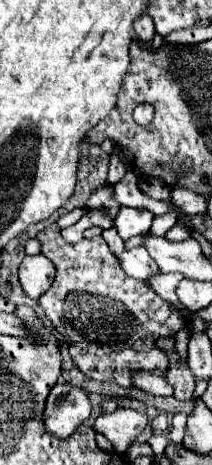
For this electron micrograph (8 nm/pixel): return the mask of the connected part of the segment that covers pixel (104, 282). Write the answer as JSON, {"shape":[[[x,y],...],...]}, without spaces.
{"shape":[[[57,223],[45,227],[37,239],[41,241],[41,253],[53,261],[57,267],[57,277],[53,285],[39,297],[39,305],[45,309],[47,317],[53,321],[55,329],[67,337],[69,341],[69,353],[73,357],[73,363],[89,377],[97,381],[115,381],[117,385],[131,389],[135,387],[131,381],[131,371],[145,367],[147,371],[155,375],[163,375],[167,371],[167,355],[159,351],[157,347],[149,345],[155,343],[159,337],[173,337],[179,329],[185,327],[181,311],[161,299],[145,281],[131,279],[123,273],[119,267],[119,259],[109,251],[103,237],[93,239],[81,239],[77,243],[67,243],[61,235],[61,229]]]}

